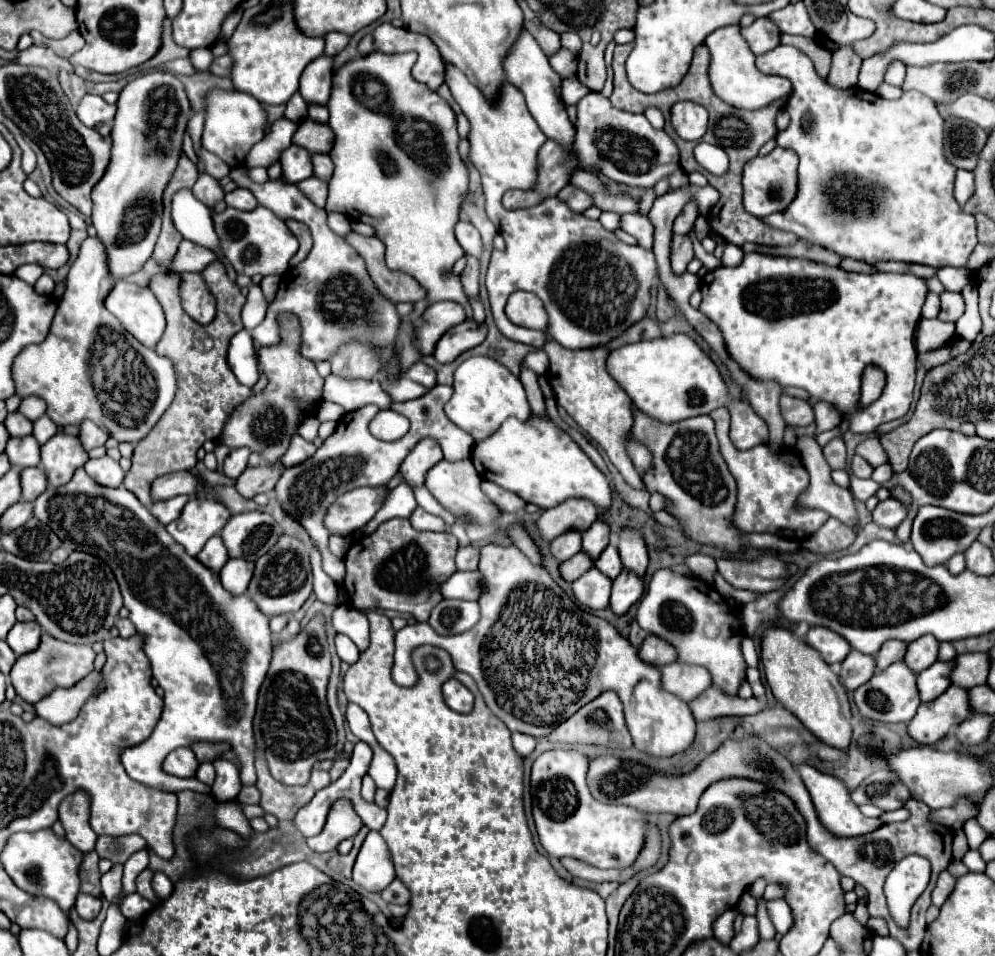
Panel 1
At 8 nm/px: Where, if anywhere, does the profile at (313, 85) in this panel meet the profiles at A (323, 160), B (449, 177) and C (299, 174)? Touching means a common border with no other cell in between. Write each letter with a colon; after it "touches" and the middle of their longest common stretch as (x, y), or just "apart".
A: apart
B: touches (331, 87)
C: apart

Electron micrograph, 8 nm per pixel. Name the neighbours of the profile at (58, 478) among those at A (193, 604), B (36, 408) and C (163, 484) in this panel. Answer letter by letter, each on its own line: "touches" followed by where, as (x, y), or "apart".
A: touches (65, 483)
B: apart
C: apart

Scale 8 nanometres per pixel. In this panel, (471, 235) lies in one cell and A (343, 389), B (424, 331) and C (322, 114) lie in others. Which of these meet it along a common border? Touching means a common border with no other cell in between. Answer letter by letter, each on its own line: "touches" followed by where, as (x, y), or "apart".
A: apart
B: apart
C: apart

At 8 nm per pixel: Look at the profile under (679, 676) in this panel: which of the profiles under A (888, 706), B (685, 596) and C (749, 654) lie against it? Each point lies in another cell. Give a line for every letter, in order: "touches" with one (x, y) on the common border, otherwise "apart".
A: apart
B: touches (699, 665)
C: apart

